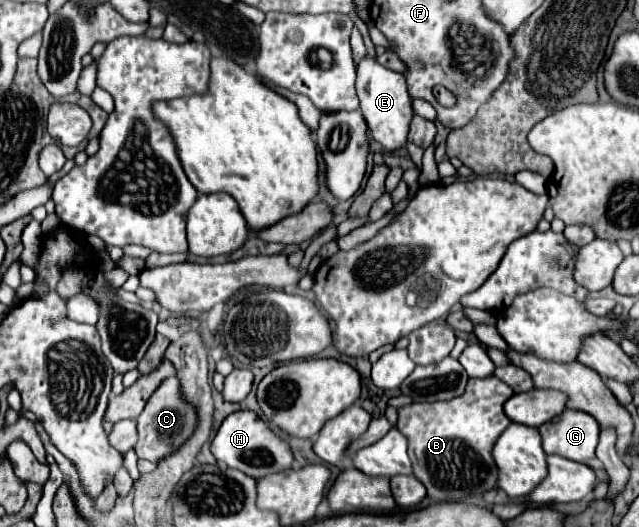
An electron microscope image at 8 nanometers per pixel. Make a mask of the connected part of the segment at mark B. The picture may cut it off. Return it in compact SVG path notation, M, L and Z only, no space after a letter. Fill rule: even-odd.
M496 376L470 378L466 392L450 402L414 402L410 406L398 408L396 428L408 438L410 458L414 462L414 476L426 486L428 498L432 502L460 502L474 494L484 494L498 486L498 466L492 456L492 448L498 436L510 426L508 416L502 406L512 396L512 388L498 380Z

